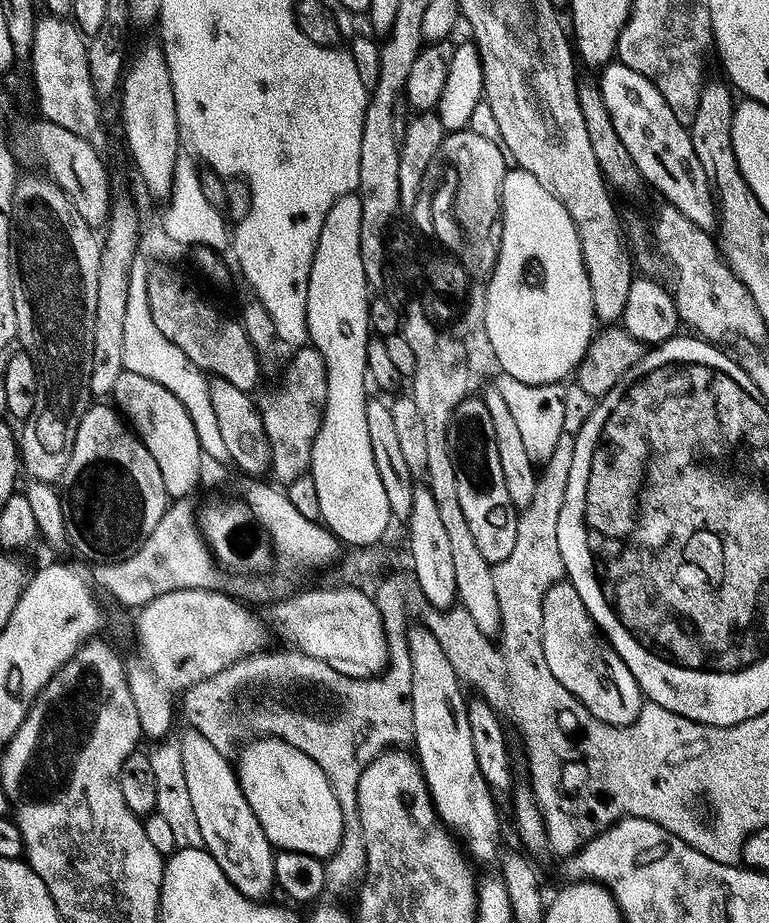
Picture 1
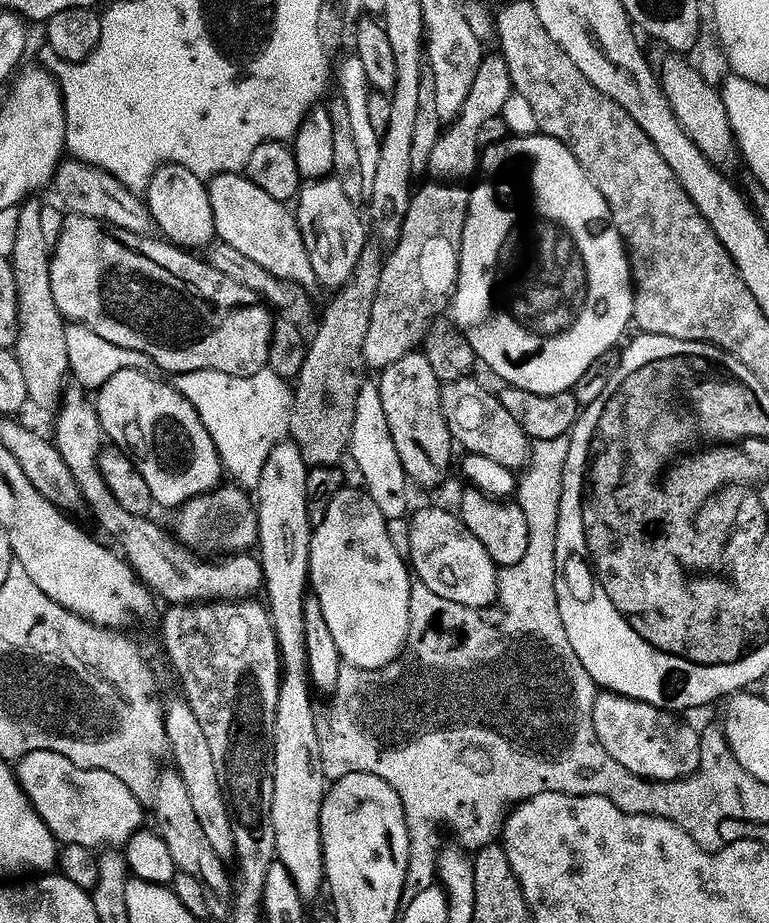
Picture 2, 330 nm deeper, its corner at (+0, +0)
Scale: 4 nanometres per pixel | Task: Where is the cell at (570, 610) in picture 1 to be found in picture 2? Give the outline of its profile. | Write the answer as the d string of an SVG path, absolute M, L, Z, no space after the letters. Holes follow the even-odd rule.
M603 690L597 691L592 707L594 734L598 734L598 742L602 742L606 754L610 754L614 762L622 762L622 766L626 766L630 774L643 776L646 780L681 780L683 776L695 772L700 764L700 732L676 716L679 715L662 708L655 708L653 704L631 700L620 696L617 692Z

